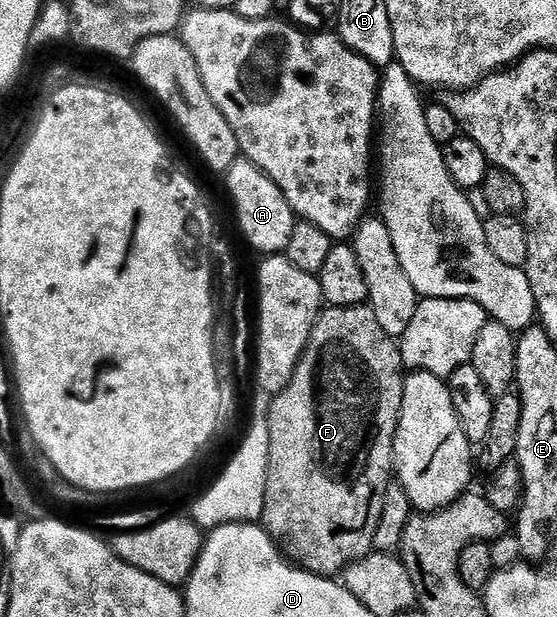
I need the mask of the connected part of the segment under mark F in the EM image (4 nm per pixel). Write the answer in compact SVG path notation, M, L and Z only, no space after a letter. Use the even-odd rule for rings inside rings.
M369 304L365 305L352 305L350 307L326 307L323 308L321 315L318 317L318 322L314 324L314 330L312 331L312 335L310 336L310 341L307 343L305 347L305 351L302 352L301 359L299 359L296 367L296 371L293 373L292 379L289 381L288 387L284 389L284 391L275 394L271 400L272 403L270 405L269 411L266 411L266 418L269 423L269 469L268 475L266 476L265 481L265 495L264 495L264 511L262 512L261 525L263 529L270 534L271 537L274 538L275 542L279 545L279 548L282 550L283 554L293 563L298 565L299 568L303 568L308 570L310 573L320 574L322 576L334 577L338 574L341 574L347 567L349 567L353 562L358 561L359 559L367 556L372 550L374 546L374 537L376 533L376 527L379 526L380 514L383 511L384 507L384 497L387 495L387 489L392 483L394 477L394 455L395 449L374 449L374 461L370 461L370 469L366 469L366 465L362 465L362 461L358 461L358 457L354 457L354 455L358 455L358 447L362 445L362 439L364 439L364 401L368 403L368 361L380 361L382 365L382 369L380 369L380 377L392 377L394 379L394 373L396 371L404 371L404 366L402 363L402 350L400 348L399 342L395 340L395 338L389 337L384 331L384 327L380 327L380 323L376 323L376 315L370 310ZM350 469L366 469L366 481L354 481L354 473L350 473Z

